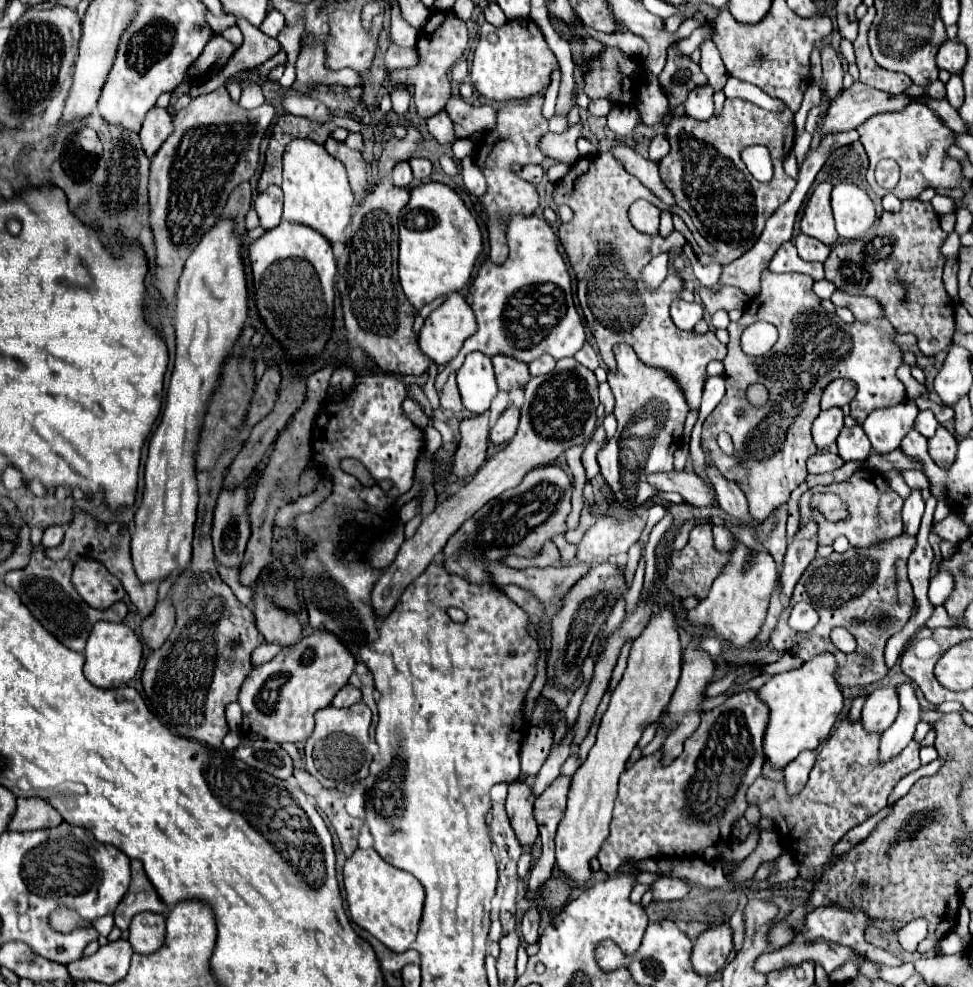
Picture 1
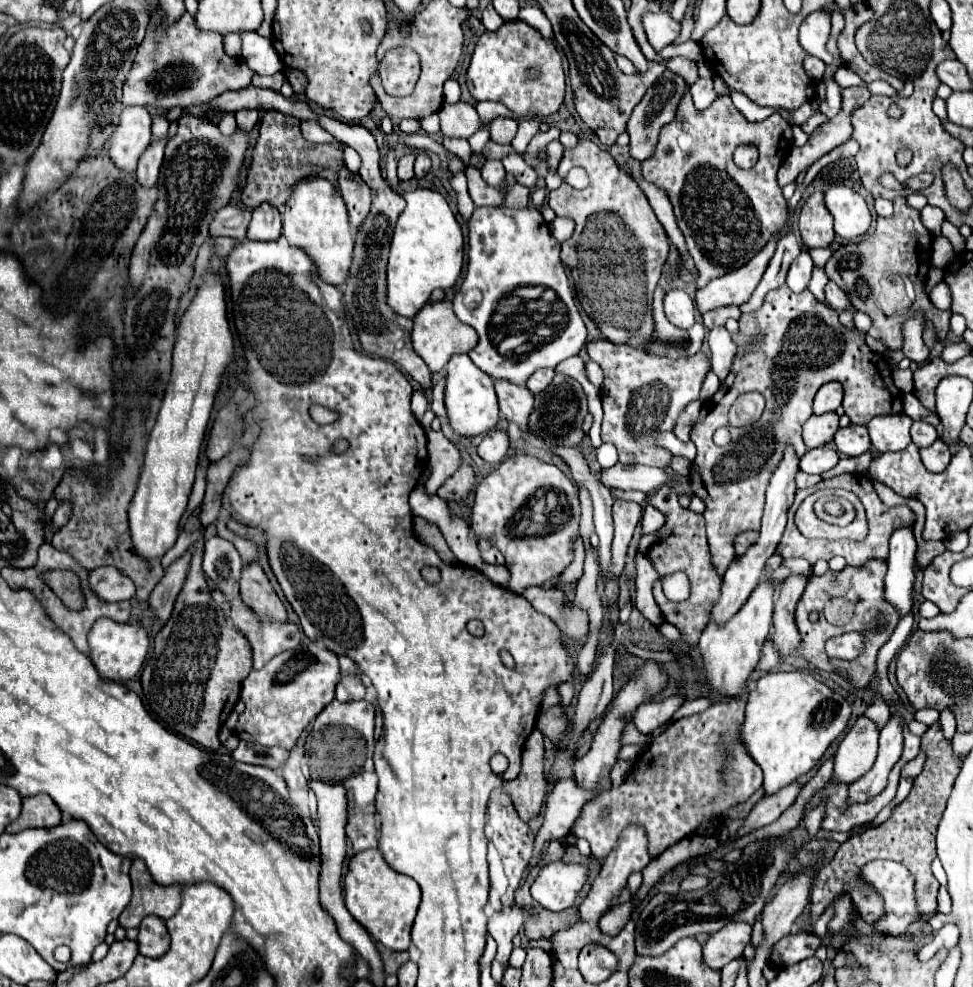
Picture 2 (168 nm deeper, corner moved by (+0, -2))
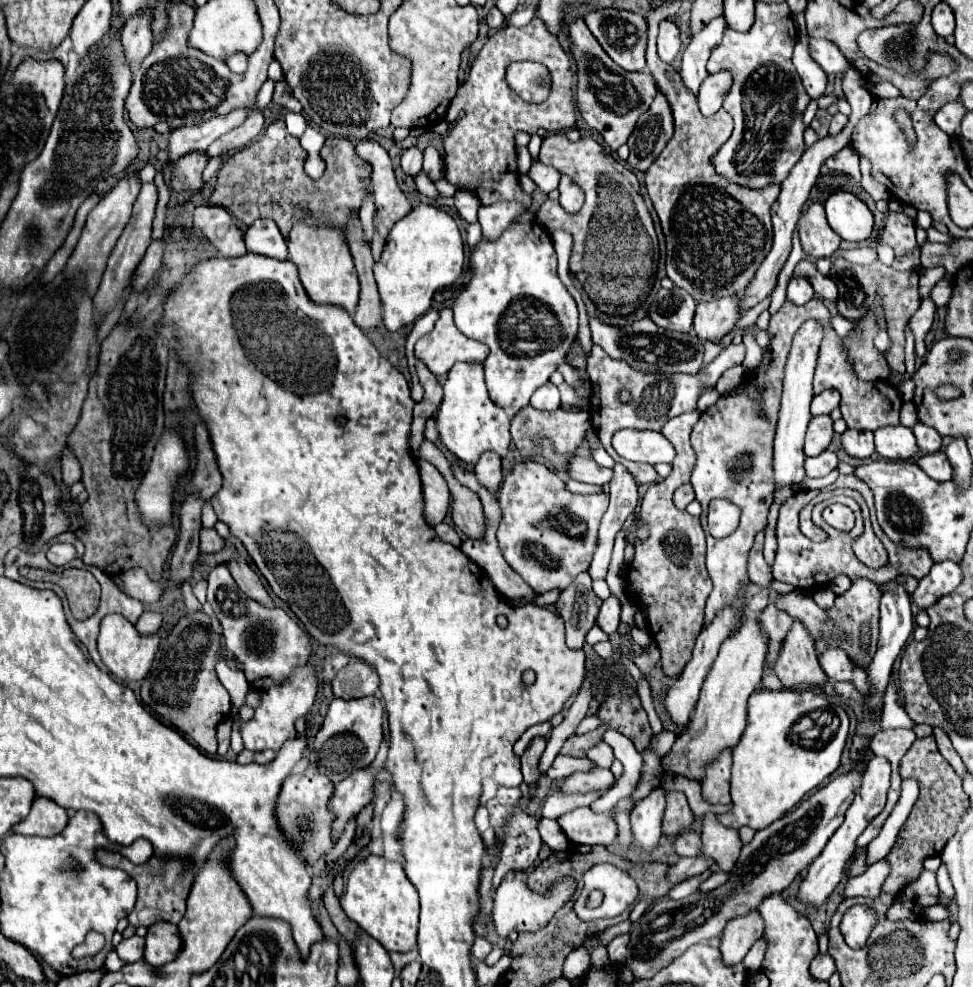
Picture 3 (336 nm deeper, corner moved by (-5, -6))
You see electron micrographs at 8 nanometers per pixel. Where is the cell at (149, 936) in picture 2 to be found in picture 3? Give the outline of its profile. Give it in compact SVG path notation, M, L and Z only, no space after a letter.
M154 923L148 927L146 935L146 949L144 949L144 961L152 967L162 967L178 957L182 939L178 933L178 927L172 923Z

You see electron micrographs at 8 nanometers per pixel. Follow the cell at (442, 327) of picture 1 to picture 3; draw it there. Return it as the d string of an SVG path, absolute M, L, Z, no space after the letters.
M444 307L434 329L416 341L414 355L440 377L446 375L456 361L484 361L488 357L488 347L460 333L454 325L452 309Z

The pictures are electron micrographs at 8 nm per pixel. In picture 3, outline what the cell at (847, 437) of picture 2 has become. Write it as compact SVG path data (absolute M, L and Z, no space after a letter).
M844 431L842 433L842 445L844 449L858 459L866 459L872 457L874 453L874 435L872 431Z

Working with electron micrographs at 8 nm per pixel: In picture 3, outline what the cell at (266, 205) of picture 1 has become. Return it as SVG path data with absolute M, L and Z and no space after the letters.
M258 219L252 227L248 227L244 241L246 241L246 249L250 253L274 257L280 261L288 259L286 241L280 235L276 223L272 223L270 219Z

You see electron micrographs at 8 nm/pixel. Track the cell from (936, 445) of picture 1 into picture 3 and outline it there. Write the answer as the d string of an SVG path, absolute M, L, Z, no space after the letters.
M942 449L936 453L930 453L930 455L920 455L920 459L916 463L934 481L950 481L952 479L952 467L950 467L948 457L944 455Z

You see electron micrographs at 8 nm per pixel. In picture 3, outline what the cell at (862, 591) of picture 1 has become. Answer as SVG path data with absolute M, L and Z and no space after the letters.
M858 579L856 583L852 583L852 587L844 593L844 595L838 595L836 597L836 603L834 607L828 611L828 617L832 619L832 623L836 623L836 627L844 629L848 633L848 639L846 641L818 641L816 643L816 649L824 651L826 647L840 647L844 649L860 667L866 667L872 657L864 657L864 651L862 651L862 643L860 643L860 627L864 623L870 623L872 625L872 641L878 639L878 603L880 603L880 597L882 597L882 591L876 583L868 581L868 579Z

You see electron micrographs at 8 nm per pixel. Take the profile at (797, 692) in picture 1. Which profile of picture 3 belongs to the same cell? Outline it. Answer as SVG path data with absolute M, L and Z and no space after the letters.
M754 691L748 699L748 725L740 743L732 749L732 811L720 815L720 823L732 829L742 825L760 831L784 817L806 793L816 789L840 765L840 755L848 737L848 715L836 713L840 727L822 749L804 749L790 741L792 725L816 709L832 709L826 695L812 691Z

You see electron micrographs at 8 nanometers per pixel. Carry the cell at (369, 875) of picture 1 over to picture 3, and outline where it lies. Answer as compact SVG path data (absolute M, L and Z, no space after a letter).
M368 855L356 863L348 877L346 891L340 897L344 913L356 921L370 937L378 939L386 951L410 951L416 947L418 933L418 913L420 903L416 889L406 879L404 867L398 861L388 861L384 857Z

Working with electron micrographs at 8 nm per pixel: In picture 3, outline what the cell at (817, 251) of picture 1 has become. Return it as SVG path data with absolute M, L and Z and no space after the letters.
M792 279L786 289L786 301L794 305L806 305L814 297L812 285L806 279Z

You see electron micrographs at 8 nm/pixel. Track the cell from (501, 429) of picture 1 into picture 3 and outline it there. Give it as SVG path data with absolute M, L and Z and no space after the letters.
M490 451L484 453L480 457L480 461L476 463L474 467L474 473L476 473L476 479L480 485L484 485L490 493L496 493L500 483L502 483L502 465L500 465L500 457L498 455L492 455Z

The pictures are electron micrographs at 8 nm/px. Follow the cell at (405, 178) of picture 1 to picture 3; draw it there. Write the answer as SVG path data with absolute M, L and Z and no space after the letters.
M408 147L402 153L402 169L412 177L422 171L422 151L418 147Z

